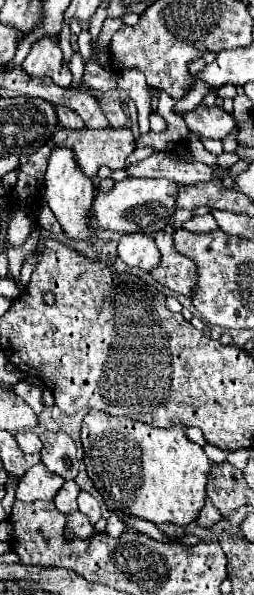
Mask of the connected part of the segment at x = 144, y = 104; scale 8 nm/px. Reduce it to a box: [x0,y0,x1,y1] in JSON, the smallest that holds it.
[118,69,152,135]

